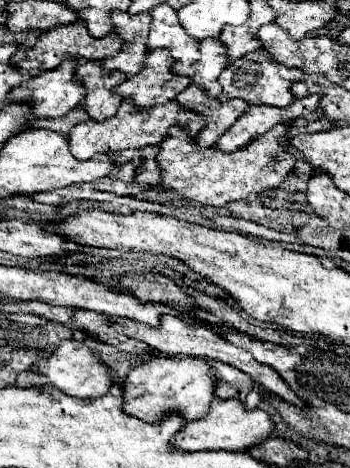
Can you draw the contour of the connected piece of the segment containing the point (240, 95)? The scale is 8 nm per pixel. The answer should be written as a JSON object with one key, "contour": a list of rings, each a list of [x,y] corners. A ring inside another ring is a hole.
{"contour":[[[258,49],[256,53],[246,55],[244,59],[238,59],[236,63],[232,63],[230,67],[226,67],[218,81],[222,85],[222,101],[228,99],[242,99],[250,105],[270,105],[270,107],[288,107],[294,99],[290,93],[292,83],[302,81],[306,77],[304,71],[296,71],[296,69],[288,69],[288,67],[280,67],[278,63],[272,63],[272,59],[268,59],[268,53]]]}

